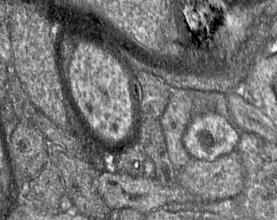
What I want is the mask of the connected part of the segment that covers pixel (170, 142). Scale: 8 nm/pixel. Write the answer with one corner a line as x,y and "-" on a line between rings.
171,88
169,102
159,120
162,126
169,159
176,170
182,169
192,159
184,147
183,135
195,116
200,116
206,112
216,112
217,114
220,114
226,118
230,124
237,129
241,136
243,131
237,126
229,111
226,95
227,94
222,94
219,92

